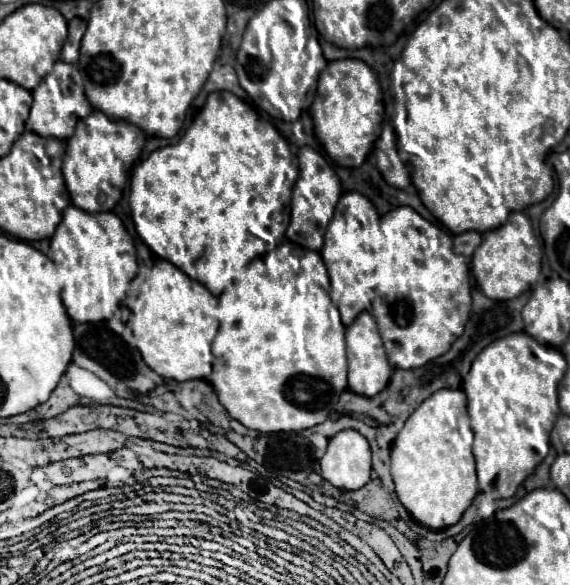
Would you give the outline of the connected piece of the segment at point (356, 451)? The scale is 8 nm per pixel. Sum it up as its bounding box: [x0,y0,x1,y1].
[320,429,370,491]

